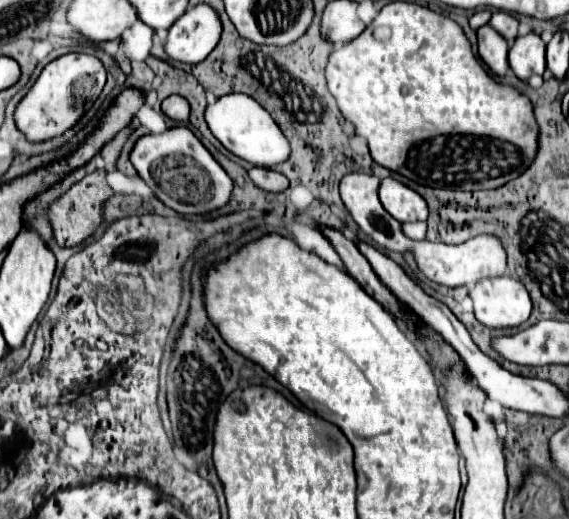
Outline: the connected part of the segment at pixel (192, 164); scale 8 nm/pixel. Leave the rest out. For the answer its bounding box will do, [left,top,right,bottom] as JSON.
[131,126,233,214]

